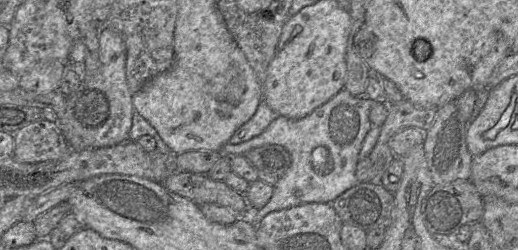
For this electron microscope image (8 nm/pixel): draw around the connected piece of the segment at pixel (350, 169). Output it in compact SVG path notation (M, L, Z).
M344 89L306 117L294 120L277 116L260 135L240 144L231 144L230 150L223 150L222 155L232 157L275 144L284 147L291 156L291 165L273 186L271 199L261 209L251 211L249 222L257 225L270 212L300 204L332 203L357 185L356 166L362 143L372 127L369 112L373 103L366 95L355 97Z

